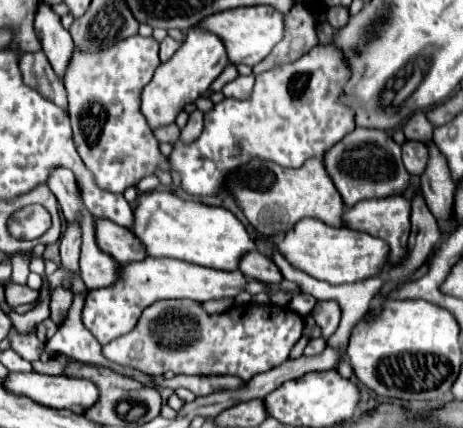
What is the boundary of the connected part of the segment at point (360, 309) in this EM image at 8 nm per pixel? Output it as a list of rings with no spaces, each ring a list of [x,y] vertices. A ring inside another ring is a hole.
[[[274,250],[274,264],[278,266],[278,270],[282,272],[282,276],[284,276],[286,280],[298,282],[304,294],[312,294],[312,296],[314,296],[314,298],[318,298],[318,300],[336,300],[336,302],[340,304],[340,308],[342,308],[342,316],[344,316],[344,318],[340,320],[338,332],[334,332],[334,336],[330,336],[330,340],[328,340],[328,344],[334,344],[334,348],[346,348],[346,346],[348,346],[350,332],[352,332],[352,328],[360,322],[360,318],[368,312],[368,308],[370,308],[370,304],[372,304],[372,300],[374,300],[374,292],[378,292],[378,288],[382,288],[382,284],[386,284],[386,274],[384,274],[384,276],[374,276],[374,280],[360,280],[358,284],[340,284],[340,286],[330,286],[330,284],[320,282],[320,280],[316,280],[316,278],[308,276],[306,272],[300,272],[298,268],[290,266],[278,250]]]

